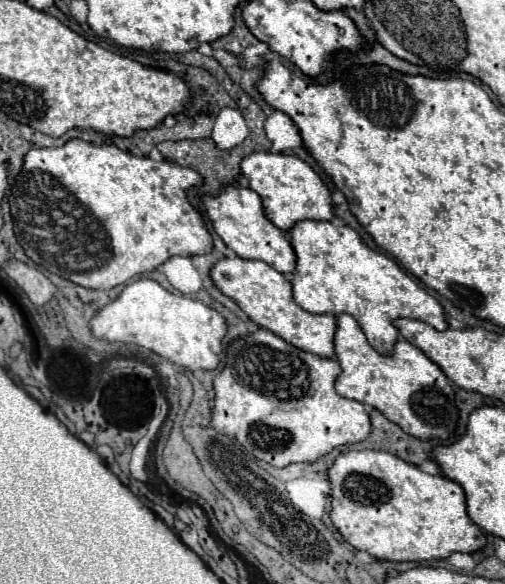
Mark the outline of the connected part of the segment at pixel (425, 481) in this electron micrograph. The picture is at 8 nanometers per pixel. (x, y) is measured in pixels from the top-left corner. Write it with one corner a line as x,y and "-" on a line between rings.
374,449
342,451
328,469
330,491
330,521
340,531
344,541
358,551
366,551
376,559
388,561
428,561
446,559
452,551
472,553
486,545
486,533
472,523
466,513
466,497
456,481
442,475
428,475
418,467

